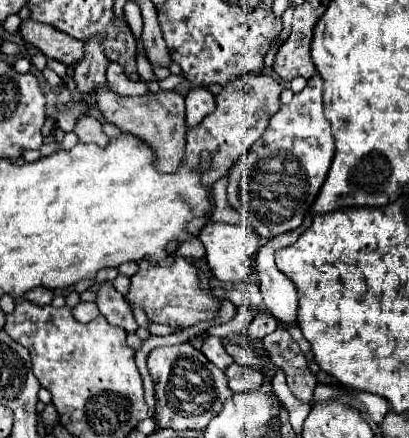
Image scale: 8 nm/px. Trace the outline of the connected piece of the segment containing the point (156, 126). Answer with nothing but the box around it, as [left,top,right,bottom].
[94,85,186,173]

